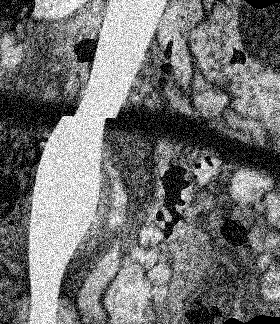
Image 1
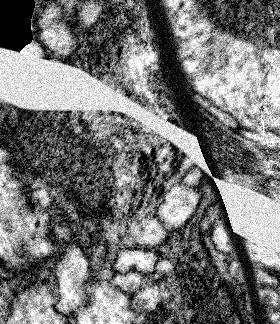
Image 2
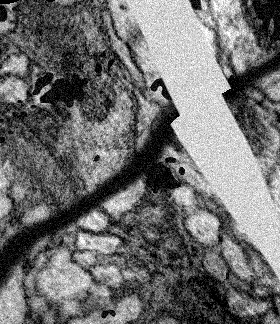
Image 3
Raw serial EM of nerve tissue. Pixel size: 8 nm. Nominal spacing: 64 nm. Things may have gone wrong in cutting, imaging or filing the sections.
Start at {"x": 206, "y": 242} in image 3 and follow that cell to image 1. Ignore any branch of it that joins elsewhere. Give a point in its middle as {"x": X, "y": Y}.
{"x": 252, "y": 182}

